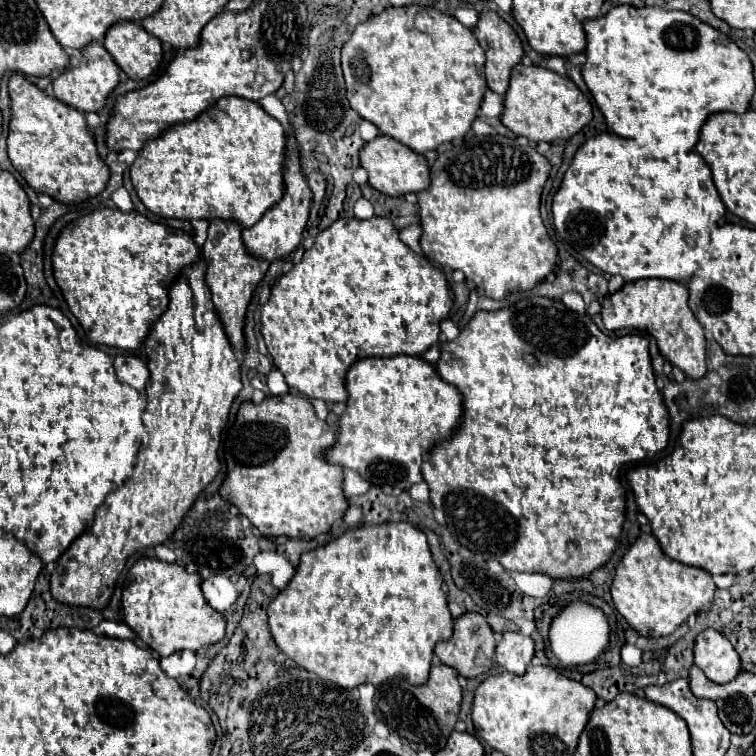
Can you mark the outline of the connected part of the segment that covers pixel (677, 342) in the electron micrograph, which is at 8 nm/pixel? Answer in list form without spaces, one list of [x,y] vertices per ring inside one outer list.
[[[640,279],[626,283],[620,291],[604,299],[602,321],[608,331],[636,329],[652,335],[658,341],[660,353],[690,379],[700,379],[708,373],[704,327],[696,321],[688,307],[688,287],[684,283],[668,279]]]

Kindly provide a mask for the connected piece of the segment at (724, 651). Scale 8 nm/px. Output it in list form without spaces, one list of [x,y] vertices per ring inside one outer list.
[[[706,629],[696,637],[694,663],[716,683],[728,683],[740,675],[742,665],[732,643],[718,631]]]

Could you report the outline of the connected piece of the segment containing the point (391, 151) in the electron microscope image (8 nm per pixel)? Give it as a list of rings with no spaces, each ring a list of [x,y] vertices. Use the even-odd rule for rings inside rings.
[[[378,135],[374,141],[366,143],[364,149],[360,151],[360,163],[368,171],[370,177],[368,183],[384,195],[398,197],[406,193],[420,193],[424,189],[430,189],[430,165],[426,157],[414,153],[406,145],[400,145],[400,141],[388,135]]]

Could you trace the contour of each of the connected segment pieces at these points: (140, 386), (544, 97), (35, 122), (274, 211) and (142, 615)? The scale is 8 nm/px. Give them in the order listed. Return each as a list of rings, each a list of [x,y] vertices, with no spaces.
[[[130,353],[118,355],[114,359],[114,369],[116,369],[116,375],[122,383],[126,383],[126,385],[134,387],[136,391],[144,393],[150,373],[148,373],[146,363],[138,355],[130,355]]]
[[[520,63],[516,65],[516,69],[512,69],[510,87],[504,95],[502,123],[516,137],[528,137],[530,141],[536,143],[542,141],[552,143],[556,139],[564,141],[574,137],[590,121],[592,121],[592,105],[568,77],[560,77],[558,73],[538,65],[524,67]]]
[[[12,75],[8,91],[12,101],[8,157],[26,183],[36,193],[46,193],[64,205],[78,205],[100,195],[104,185],[108,185],[108,167],[96,153],[96,143],[84,115],[56,97],[48,97],[24,75]]]
[[[292,131],[288,133],[286,153],[288,153],[288,159],[286,159],[286,165],[284,165],[284,183],[286,183],[284,197],[280,199],[280,203],[270,207],[256,225],[252,225],[248,229],[242,229],[242,239],[244,239],[244,245],[246,245],[248,253],[264,259],[268,263],[284,259],[286,255],[290,255],[300,245],[302,231],[304,231],[308,211],[310,211],[310,203],[312,203],[312,191],[306,185],[306,179],[304,179],[302,171],[300,171],[300,165],[298,165],[296,143],[294,143],[294,137],[292,137]]]
[[[140,559],[128,573],[128,583],[122,593],[126,625],[158,655],[172,655],[176,651],[198,651],[218,643],[226,635],[226,621],[216,613],[202,595],[202,577],[188,573],[178,563],[160,559]]]

